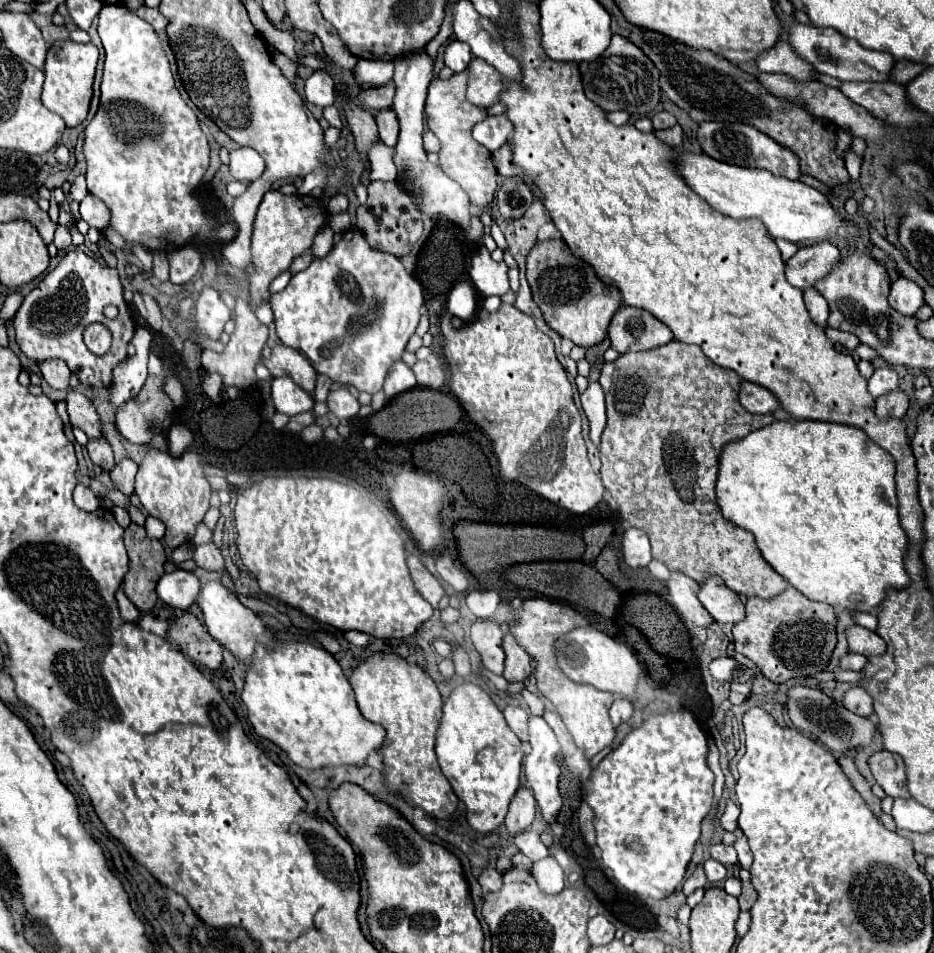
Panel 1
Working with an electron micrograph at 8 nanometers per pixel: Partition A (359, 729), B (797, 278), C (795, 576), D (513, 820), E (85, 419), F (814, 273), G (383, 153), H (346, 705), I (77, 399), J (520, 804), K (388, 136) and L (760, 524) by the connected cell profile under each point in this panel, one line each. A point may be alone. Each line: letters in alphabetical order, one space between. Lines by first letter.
A H
B F
C L
D J
E I
G
K

